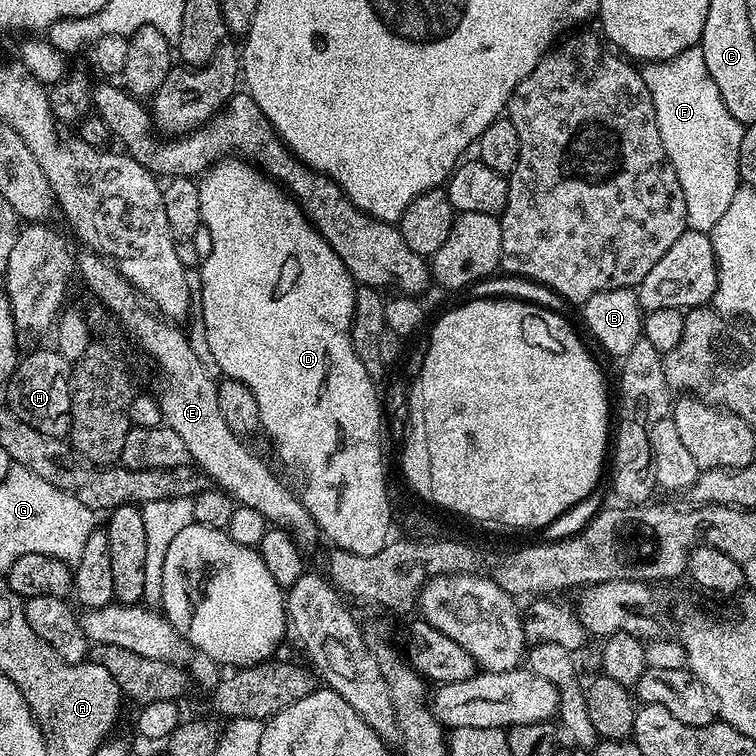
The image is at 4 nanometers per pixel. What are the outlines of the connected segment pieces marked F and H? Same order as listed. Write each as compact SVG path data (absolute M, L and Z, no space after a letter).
M699 45L687 48L669 60L645 63L639 73L654 102L658 134L662 138L666 158L670 158L674 166L674 174L678 174L678 186L682 186L682 194L686 198L688 228L694 232L711 234L714 226L721 221L722 214L729 209L735 192L742 187L738 174L738 146L742 146L745 125L740 124L738 118L730 114L730 110L726 110L726 102L722 102L722 94L718 94L718 86L714 78L710 78L710 70L706 67L706 58Z
M55 347L40 348L21 359L12 369L6 385L6 406L26 426L34 426L47 436L68 436L68 423L72 417L72 364Z

